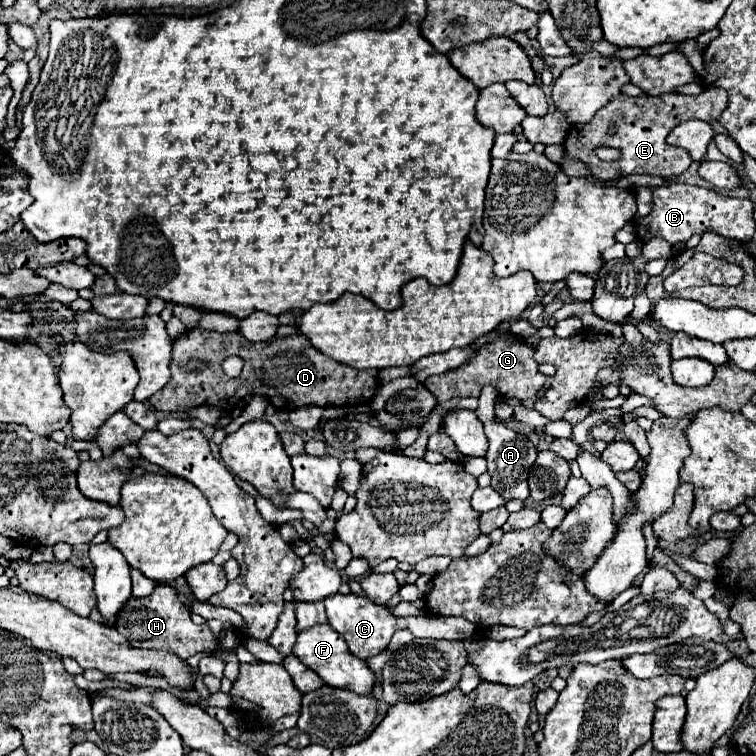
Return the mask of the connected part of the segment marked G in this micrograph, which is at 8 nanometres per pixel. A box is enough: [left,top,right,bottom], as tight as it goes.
[424,337,548,405]

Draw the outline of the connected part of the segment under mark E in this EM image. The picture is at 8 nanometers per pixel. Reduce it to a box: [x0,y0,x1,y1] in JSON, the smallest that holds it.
[564,89,728,181]

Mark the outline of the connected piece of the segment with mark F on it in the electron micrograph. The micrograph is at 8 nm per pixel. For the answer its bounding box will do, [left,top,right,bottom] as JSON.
[294,623,376,695]

